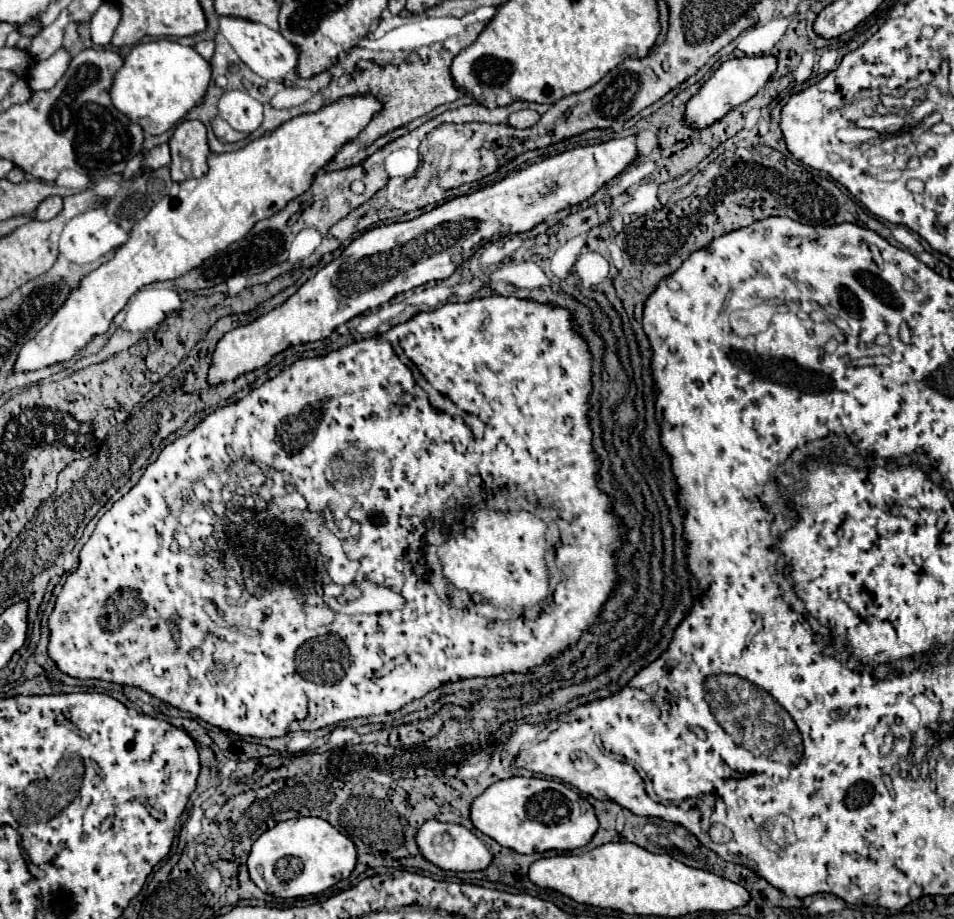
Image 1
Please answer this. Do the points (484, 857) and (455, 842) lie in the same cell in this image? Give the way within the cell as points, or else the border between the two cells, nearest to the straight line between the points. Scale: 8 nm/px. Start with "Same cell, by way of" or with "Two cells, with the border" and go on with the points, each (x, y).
Same cell, by way of (470, 850)

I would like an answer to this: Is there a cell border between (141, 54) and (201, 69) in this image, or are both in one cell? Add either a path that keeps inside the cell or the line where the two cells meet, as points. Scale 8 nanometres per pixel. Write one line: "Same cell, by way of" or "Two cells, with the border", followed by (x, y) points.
Same cell, by way of (171, 61)

